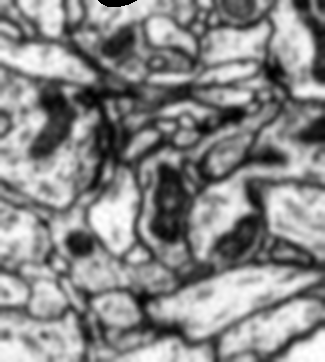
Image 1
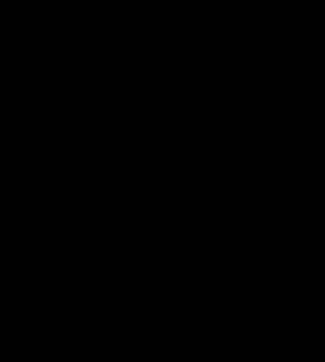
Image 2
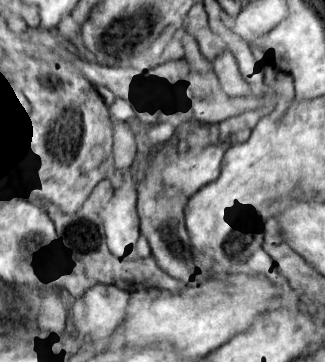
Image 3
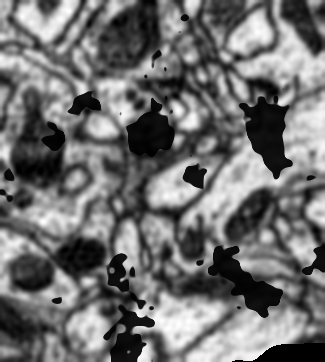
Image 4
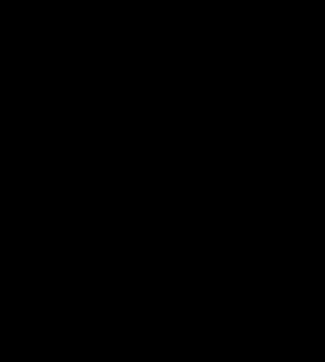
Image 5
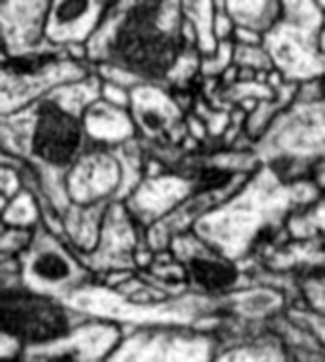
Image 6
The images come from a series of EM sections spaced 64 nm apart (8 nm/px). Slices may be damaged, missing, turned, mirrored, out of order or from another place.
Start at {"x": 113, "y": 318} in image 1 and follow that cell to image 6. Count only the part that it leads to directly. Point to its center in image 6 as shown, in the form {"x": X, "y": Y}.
{"x": 89, "y": 343}

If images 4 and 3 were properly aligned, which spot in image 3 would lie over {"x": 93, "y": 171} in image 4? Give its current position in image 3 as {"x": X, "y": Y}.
{"x": 108, "y": 150}

